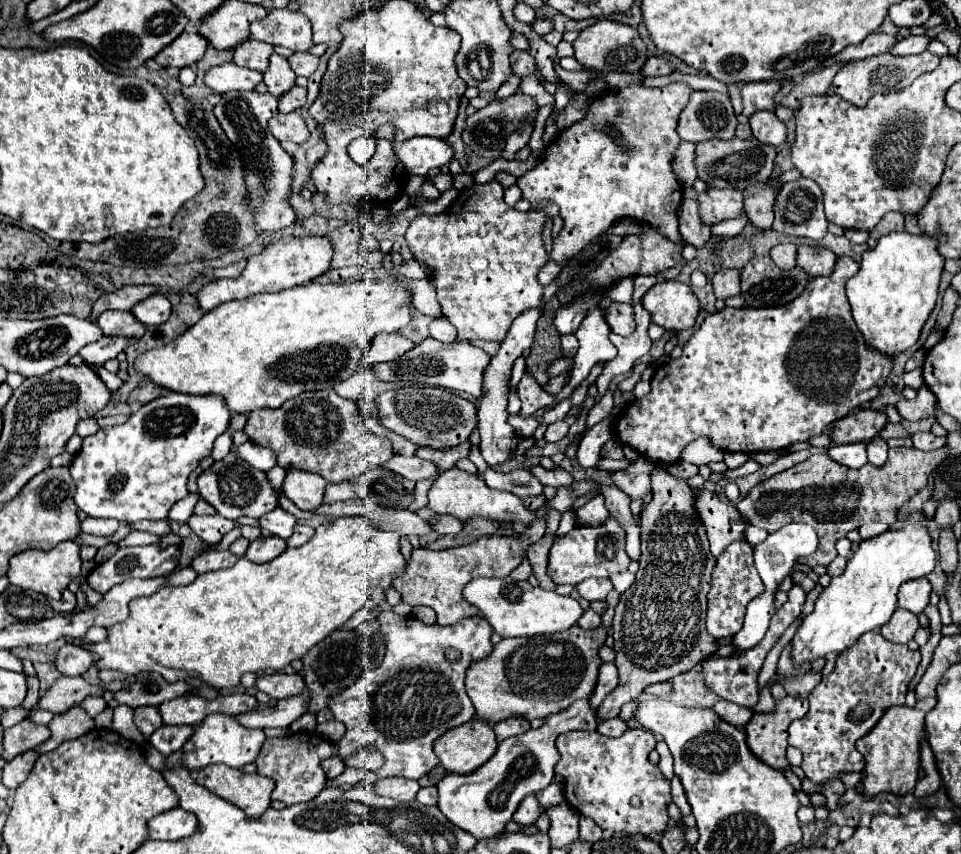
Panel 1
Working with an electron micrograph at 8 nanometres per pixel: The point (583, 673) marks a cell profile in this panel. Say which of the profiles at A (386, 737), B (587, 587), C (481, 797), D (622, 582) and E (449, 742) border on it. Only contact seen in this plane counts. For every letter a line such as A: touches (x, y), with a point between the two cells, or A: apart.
A: touches (464, 682)
B: apart
C: touches (567, 706)
D: apart
E: touches (483, 720)

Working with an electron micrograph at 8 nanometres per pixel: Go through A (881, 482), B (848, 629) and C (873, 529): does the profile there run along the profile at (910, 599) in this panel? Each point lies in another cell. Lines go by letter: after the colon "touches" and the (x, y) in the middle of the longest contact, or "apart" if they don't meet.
A: apart
B: touches (902, 583)
C: apart

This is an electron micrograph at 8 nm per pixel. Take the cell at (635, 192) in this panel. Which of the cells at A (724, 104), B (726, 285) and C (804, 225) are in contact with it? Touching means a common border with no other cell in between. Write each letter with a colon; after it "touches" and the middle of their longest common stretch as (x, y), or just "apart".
A: touches (680, 115)
B: apart
C: apart

